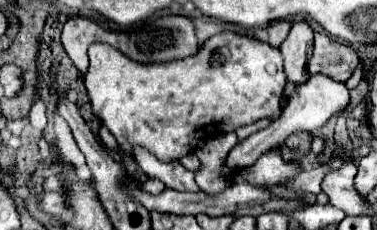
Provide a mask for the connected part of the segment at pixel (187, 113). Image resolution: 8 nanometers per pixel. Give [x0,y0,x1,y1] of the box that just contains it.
[84,31,286,161]

